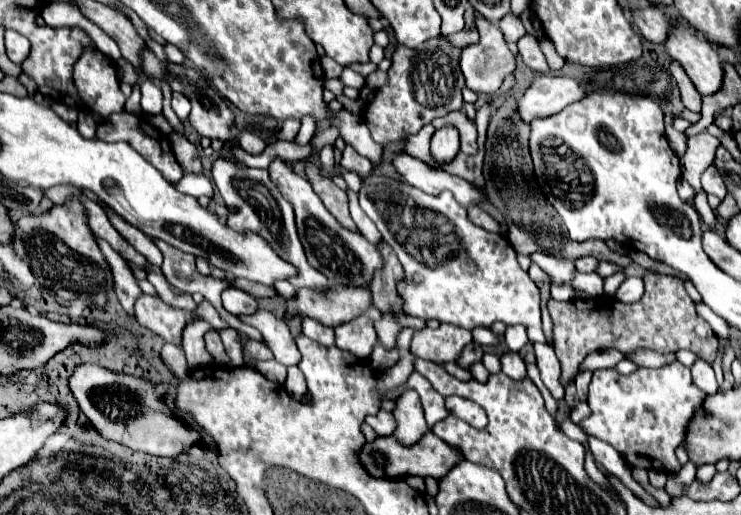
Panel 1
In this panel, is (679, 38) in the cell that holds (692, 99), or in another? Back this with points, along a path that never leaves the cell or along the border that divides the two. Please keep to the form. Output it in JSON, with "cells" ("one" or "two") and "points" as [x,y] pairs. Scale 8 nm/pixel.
{"cells":"two","points":[[672,59],[676,60],[680,67],[684,68],[684,73],[687,73],[695,88],[704,97]]}

